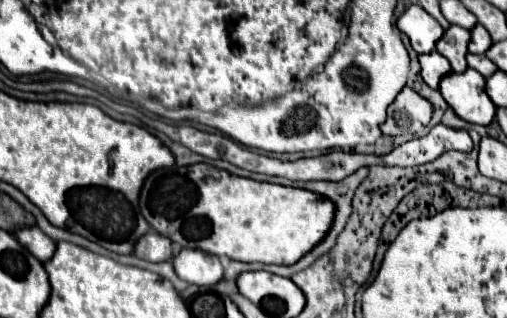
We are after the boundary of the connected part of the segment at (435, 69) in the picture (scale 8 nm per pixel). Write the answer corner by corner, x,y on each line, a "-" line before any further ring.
438,51
428,53
428,55
418,55
418,59
420,59
422,77
424,77
426,85
432,87
432,89
438,89
440,81
452,71
450,63

